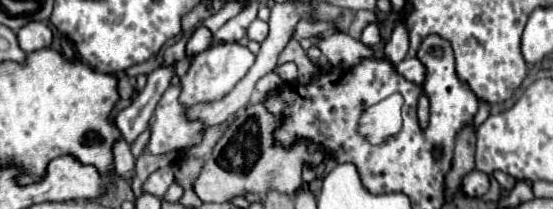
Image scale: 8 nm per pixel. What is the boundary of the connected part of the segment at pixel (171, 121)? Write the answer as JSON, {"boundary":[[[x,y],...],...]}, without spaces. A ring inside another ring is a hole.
{"boundary":[[[171,85],[157,103],[155,123],[151,125],[151,139],[147,149],[155,155],[171,149],[187,151],[201,143],[201,123],[189,121],[183,115],[185,107],[179,103],[179,85]]]}

